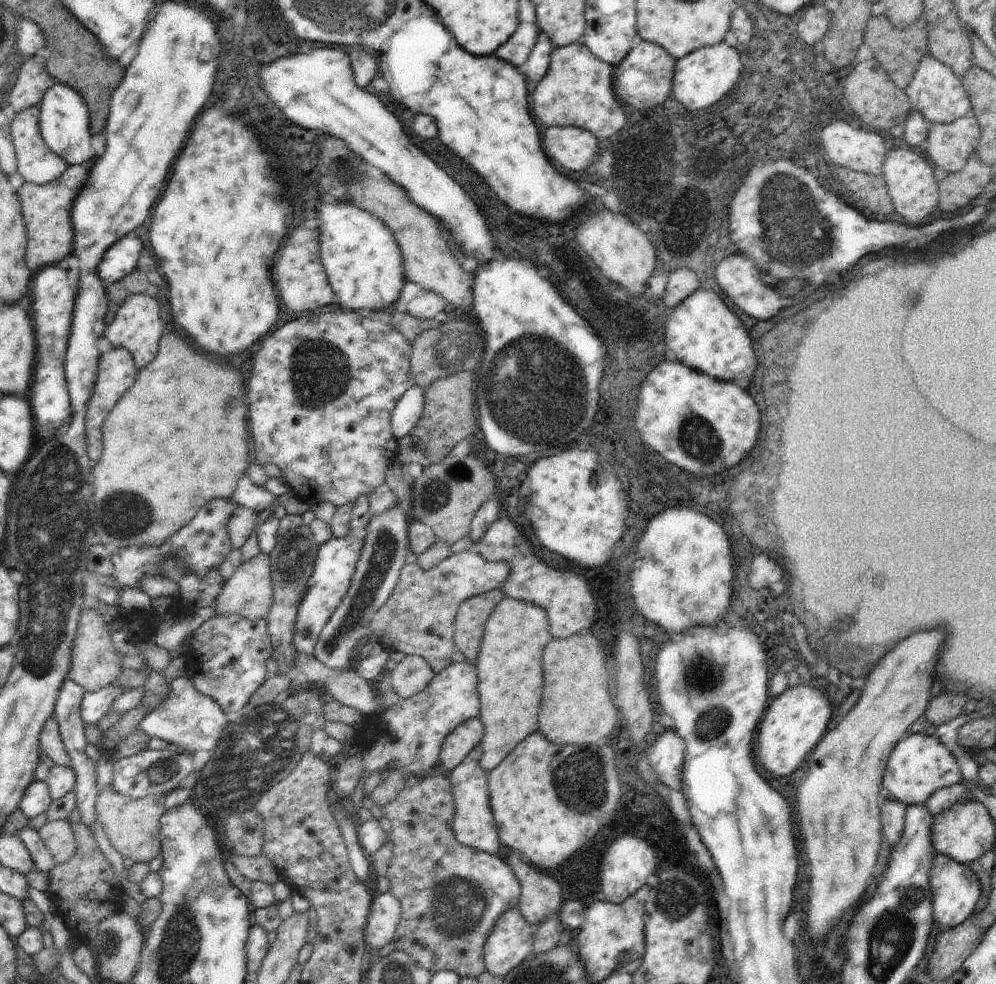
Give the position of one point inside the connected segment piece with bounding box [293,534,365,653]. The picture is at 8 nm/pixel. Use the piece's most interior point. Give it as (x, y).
(336, 560)

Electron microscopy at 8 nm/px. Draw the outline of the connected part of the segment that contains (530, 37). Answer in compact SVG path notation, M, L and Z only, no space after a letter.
M519 23L514 34L493 52L494 56L506 64L519 67L528 60L540 32L536 23Z

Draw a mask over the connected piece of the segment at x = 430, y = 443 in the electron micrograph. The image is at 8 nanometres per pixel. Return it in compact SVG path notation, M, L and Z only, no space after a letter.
M472 372L440 376L425 389L422 418L404 438L397 439L399 449L394 461L396 463L418 462L423 467L436 464L444 460L461 440L478 431Z

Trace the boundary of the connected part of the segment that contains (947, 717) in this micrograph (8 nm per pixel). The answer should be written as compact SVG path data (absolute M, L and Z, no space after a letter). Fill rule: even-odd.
M941 692L930 700L924 716L930 724L940 727L960 716L960 710L964 704L968 704L966 694L954 694L954 692Z

